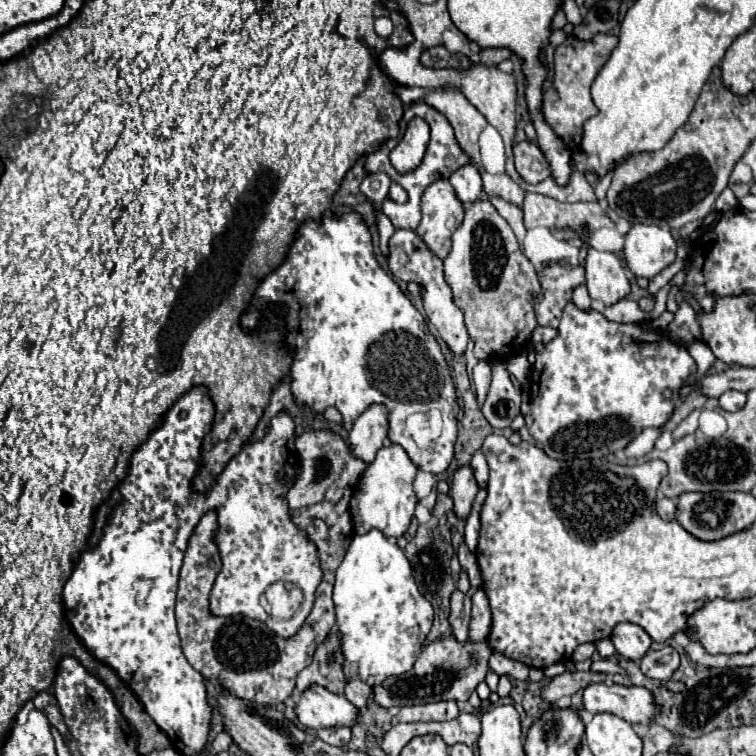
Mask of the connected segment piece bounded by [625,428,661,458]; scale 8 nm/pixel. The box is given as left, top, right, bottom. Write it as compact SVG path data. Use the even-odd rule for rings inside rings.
M645 428L627 448L625 448L625 454L627 456L633 456L633 458L639 458L639 456L645 456L653 450L653 444L655 440L659 438L661 430L659 428Z

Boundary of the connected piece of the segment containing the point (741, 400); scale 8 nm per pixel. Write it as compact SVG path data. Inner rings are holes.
M729 390L729 392L725 392L725 394L721 394L719 396L719 406L723 408L723 410L729 410L729 412L735 412L735 410L739 410L739 408L743 408L745 406L745 394L743 392L737 392L737 390Z

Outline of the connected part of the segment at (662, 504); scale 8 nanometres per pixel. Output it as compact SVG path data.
M659 498L655 502L655 512L663 520L673 520L675 518L675 510L677 510L677 506L675 506L675 500L673 498Z

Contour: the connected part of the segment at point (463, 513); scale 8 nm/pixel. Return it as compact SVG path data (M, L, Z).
M463 466L455 472L455 478L451 482L451 498L453 498L453 512L459 520L467 520L475 494L479 492L479 486L473 478L473 470L469 466Z

